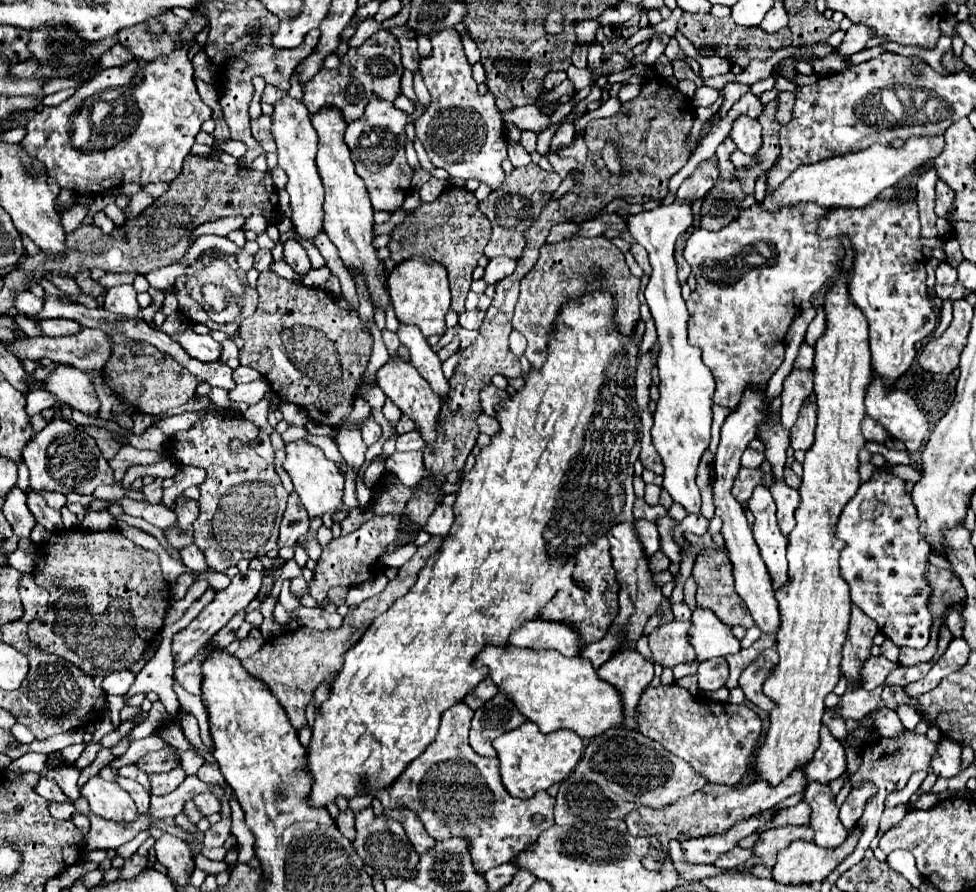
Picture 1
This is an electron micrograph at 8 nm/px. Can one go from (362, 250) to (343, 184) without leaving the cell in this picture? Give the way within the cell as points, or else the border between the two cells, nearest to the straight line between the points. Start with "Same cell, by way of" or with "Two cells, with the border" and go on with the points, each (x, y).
Same cell, by way of (348, 217)

